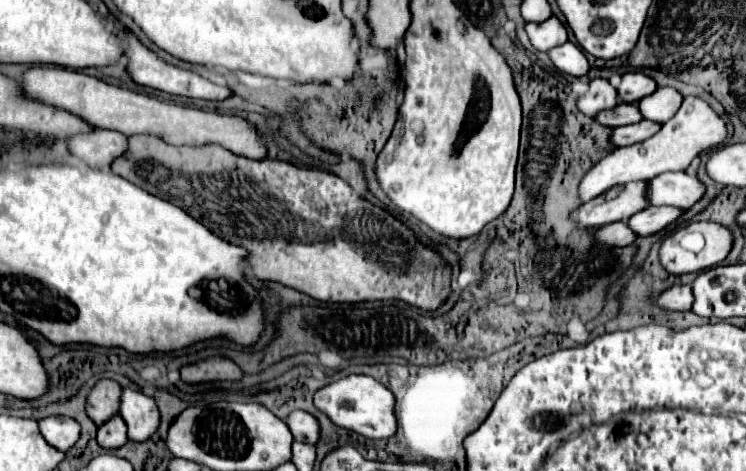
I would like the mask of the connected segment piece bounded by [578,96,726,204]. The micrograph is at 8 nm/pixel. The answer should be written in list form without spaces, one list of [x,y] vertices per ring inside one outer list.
[[[686,96],[680,110],[668,122],[662,124],[660,132],[656,132],[654,136],[646,138],[640,144],[616,148],[610,154],[606,154],[600,162],[596,162],[582,176],[582,180],[578,184],[578,200],[580,200],[580,204],[586,204],[614,186],[638,182],[638,180],[650,180],[662,172],[684,170],[684,168],[688,168],[688,164],[692,162],[694,156],[716,148],[724,140],[724,136],[726,136],[724,120],[702,98]]]

